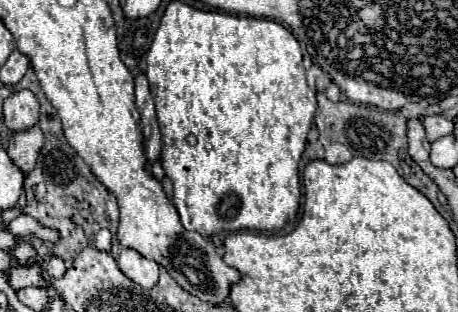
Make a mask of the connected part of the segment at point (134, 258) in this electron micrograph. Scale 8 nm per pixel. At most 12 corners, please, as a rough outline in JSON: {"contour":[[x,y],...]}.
{"contour":[[122,249],[118,267],[144,289],[158,283],[160,265]]}

